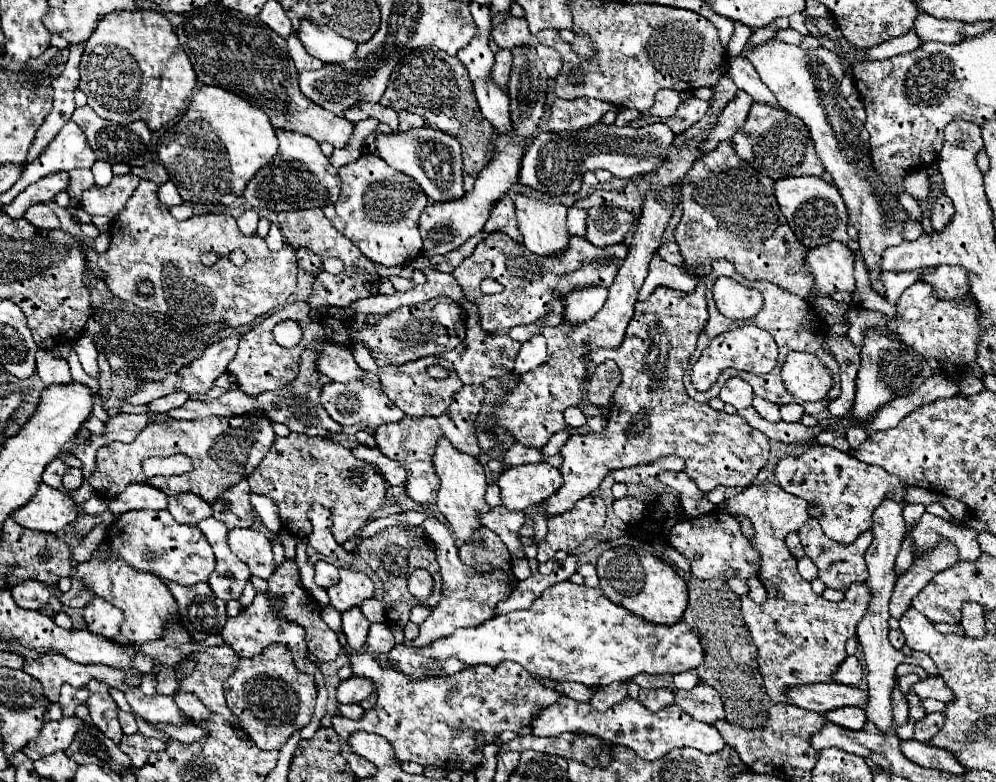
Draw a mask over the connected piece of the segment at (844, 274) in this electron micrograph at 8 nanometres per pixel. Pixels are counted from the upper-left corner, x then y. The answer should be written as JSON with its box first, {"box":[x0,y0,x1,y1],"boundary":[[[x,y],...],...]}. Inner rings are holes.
{"box":[805,242,855,296],"boundary":[[[829,242],[813,248],[807,252],[805,260],[815,276],[815,294],[827,296],[831,292],[855,290],[855,254],[847,244]]]}

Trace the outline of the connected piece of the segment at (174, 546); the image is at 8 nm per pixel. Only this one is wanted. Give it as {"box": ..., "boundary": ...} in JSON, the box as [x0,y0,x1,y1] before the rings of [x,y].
{"box":[107,510,215,586],"boundary":[[[133,510],[117,516],[107,532],[107,544],[111,556],[125,560],[133,570],[149,572],[161,580],[171,580],[181,586],[193,586],[197,582],[207,582],[209,574],[215,570],[215,556],[197,530],[197,526],[177,524],[167,510]]]}

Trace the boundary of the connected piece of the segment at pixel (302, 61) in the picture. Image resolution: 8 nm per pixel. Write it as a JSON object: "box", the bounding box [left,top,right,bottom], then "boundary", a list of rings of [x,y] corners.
{"box":[287,36,323,70],"boundary":[[[289,36],[289,38],[287,38],[287,48],[289,48],[289,56],[291,56],[291,60],[295,62],[295,68],[297,68],[297,70],[319,70],[319,68],[323,66],[321,60],[313,58],[313,56],[309,56],[309,54],[305,52],[305,48],[303,48],[303,44],[299,42],[297,36]]]}

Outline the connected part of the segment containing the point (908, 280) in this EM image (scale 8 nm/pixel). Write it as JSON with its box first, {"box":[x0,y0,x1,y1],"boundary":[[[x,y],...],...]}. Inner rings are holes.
{"box":[881,268,933,306],"boundary":[[[919,268],[919,270],[909,270],[909,272],[883,272],[881,280],[885,282],[887,300],[893,306],[897,306],[897,300],[903,294],[903,290],[909,288],[913,282],[923,280],[923,274],[929,270],[933,270],[933,268]]]}

